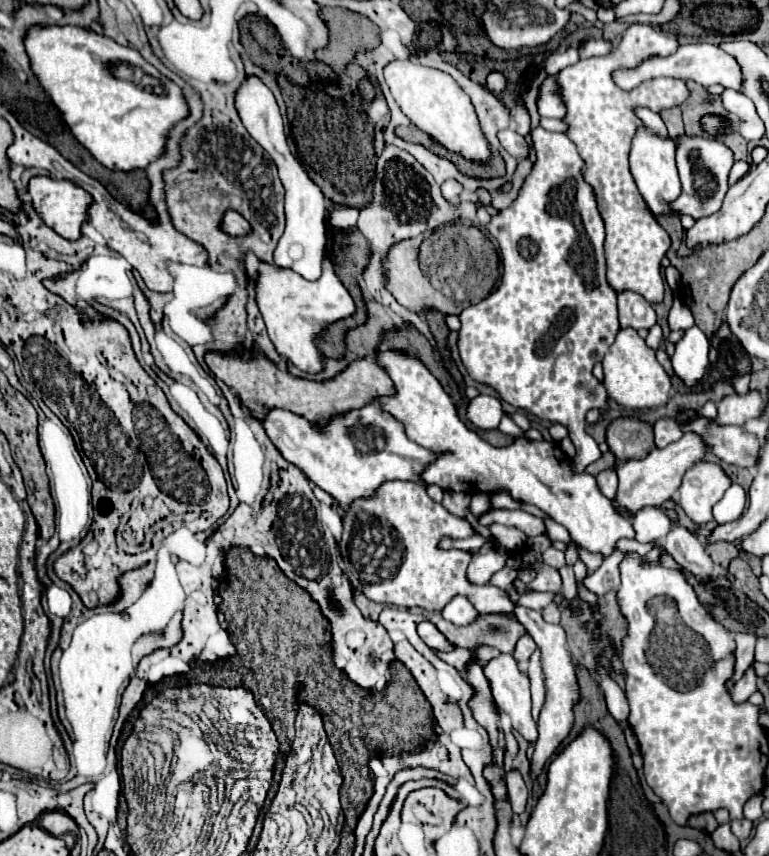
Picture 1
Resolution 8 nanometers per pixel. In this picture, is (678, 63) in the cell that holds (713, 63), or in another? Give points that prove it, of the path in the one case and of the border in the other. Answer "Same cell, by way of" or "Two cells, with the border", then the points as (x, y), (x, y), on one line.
Same cell, by way of (695, 66)

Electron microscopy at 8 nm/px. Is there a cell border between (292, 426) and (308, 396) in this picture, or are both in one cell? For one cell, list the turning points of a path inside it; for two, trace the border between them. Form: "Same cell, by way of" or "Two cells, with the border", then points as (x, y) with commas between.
Two cells, with the border (262, 422), (269, 412), (274, 409), (283, 409), (284, 411), (295, 413), (295, 416), (303, 417), (303, 420), (309, 421), (312, 427), (324, 430)

